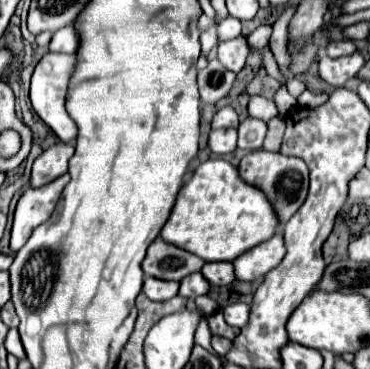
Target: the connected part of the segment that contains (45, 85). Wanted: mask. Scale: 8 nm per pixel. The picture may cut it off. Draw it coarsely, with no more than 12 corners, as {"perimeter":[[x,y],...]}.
{"perimeter":[[47,53],[31,77],[31,105],[61,141],[77,137],[65,95],[75,55]]}

